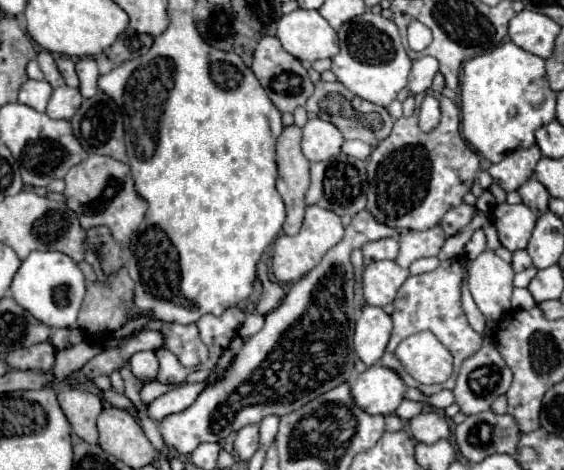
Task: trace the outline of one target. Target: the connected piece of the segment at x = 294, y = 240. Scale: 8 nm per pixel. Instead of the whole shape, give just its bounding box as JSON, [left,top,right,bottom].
[273,205,343,283]

